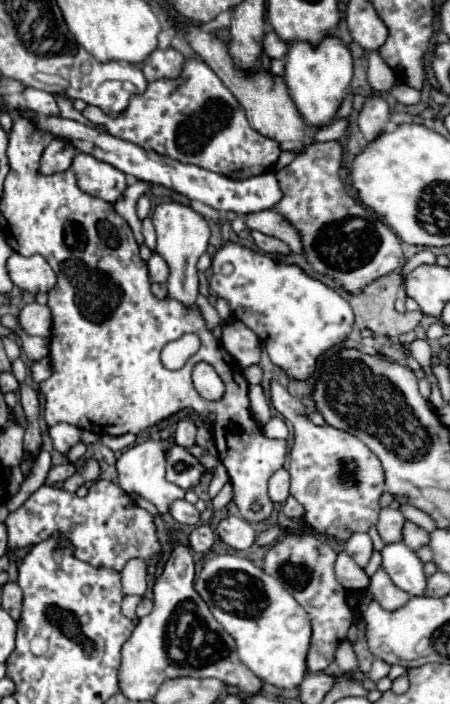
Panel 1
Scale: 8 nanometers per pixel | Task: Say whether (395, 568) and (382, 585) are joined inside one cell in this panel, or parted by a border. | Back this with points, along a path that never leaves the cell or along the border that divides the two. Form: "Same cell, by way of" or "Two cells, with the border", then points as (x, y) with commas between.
Two cells, with the border (381, 568), (385, 570), (385, 573), (387, 573), (391, 581), (399, 589), (406, 591), (412, 596)

